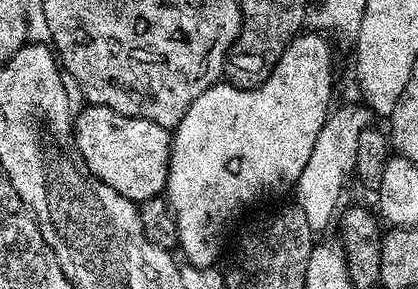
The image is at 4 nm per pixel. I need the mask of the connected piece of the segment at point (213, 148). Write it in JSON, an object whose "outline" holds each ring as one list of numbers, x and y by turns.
{"outline":[[301,33,290,41,290,45,282,53,278,65,270,73,270,77,262,85,257,87,234,87,227,81,217,81,213,87,206,89,186,109,182,121,171,132,172,152,168,162,168,185,166,188,166,200,171,208,172,215,176,219,177,241,179,250,184,250,184,255,189,264,194,267,211,267,217,261,220,250,224,247,224,238,228,235,228,230,232,227,232,222,243,213,247,207,252,207,255,203,260,203,263,199,272,199,275,195,280,195,284,190,291,188,302,177,302,169,306,169,306,161,310,161,310,153,314,149,318,133,321,132,323,123,329,117,332,103,332,51,328,48,328,43,320,35,307,35]]}

